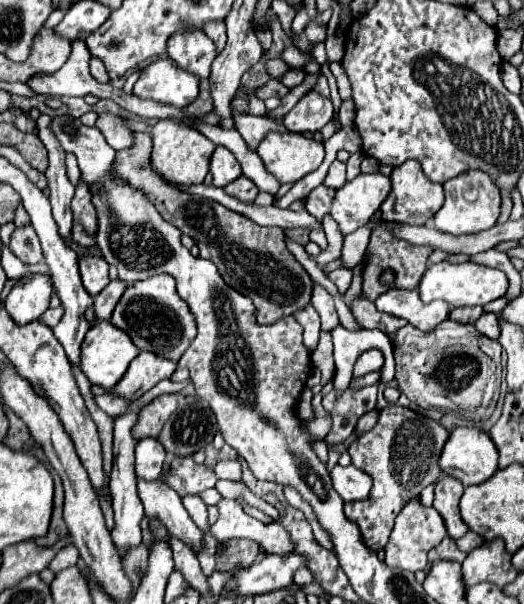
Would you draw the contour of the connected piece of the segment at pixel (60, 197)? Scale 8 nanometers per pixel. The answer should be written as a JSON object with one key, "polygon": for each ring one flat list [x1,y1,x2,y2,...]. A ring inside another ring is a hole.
{"polygon":[[41,114,37,120,37,130,39,130,39,140,49,152,49,168,45,172,47,182,49,182,49,198,53,206,53,218,59,228,59,236,67,246,71,246,71,198,75,194,75,186,69,182,65,174,65,150,61,148,59,140,51,132,51,116]]}

